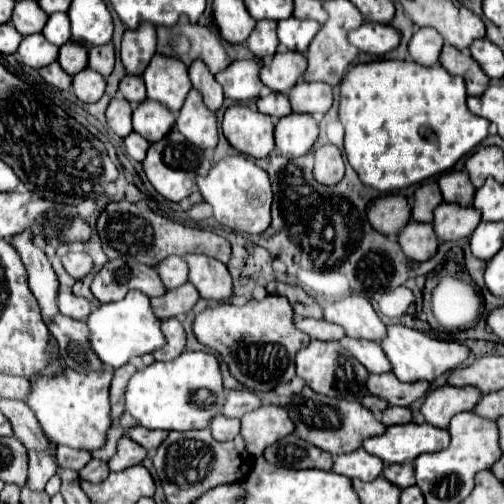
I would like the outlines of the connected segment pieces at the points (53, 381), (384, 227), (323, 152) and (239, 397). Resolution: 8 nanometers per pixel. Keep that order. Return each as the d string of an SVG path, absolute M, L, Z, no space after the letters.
M112 368L104 372L72 372L68 370L60 378L42 376L32 384L32 394L24 398L34 410L42 430L56 442L76 450L94 452L106 444L106 432L112 426L110 418L110 390Z
M402 194L376 198L368 206L368 220L380 234L398 234L410 222L410 206Z
M322 146L316 150L316 164L312 174L314 180L322 186L336 186L344 178L342 152L336 146Z
M232 390L228 392L228 400L224 404L224 416L230 418L242 418L244 414L258 410L262 406L262 400L250 392L250 390Z

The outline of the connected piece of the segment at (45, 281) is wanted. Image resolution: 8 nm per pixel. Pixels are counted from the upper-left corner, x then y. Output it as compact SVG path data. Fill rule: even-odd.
M22 232L14 236L12 246L18 248L18 254L24 258L24 264L30 276L30 290L36 296L40 312L42 312L42 320L48 326L52 318L60 312L56 304L56 296L58 296L56 272L52 270L46 254L38 246L32 244L30 232Z

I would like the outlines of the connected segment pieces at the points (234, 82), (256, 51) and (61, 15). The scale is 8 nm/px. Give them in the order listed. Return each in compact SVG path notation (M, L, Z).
M236 60L226 70L218 72L216 80L224 88L224 96L234 102L258 98L264 88L256 60Z
M258 20L256 28L252 30L252 34L248 38L248 48L258 58L276 54L276 50L278 50L276 20Z
M56 12L48 18L42 34L56 46L62 46L64 42L70 40L70 20L68 20L68 14L66 12Z

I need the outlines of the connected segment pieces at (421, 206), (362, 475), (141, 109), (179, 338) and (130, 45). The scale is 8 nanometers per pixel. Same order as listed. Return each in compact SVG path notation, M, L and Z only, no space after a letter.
M426 182L414 192L414 208L412 220L416 222L432 222L434 208L442 202L442 194L436 182Z
M358 448L356 452L350 454L340 454L334 458L334 468L336 474L344 474L348 478L360 478L364 482L376 480L382 476L384 462L372 454L368 454L364 448Z
M146 98L134 108L134 130L140 132L148 142L162 140L176 122L176 116L164 108L164 104L158 104L156 100Z
M170 318L170 320L164 320L162 322L162 332L168 340L168 344L162 348L162 350L156 350L152 356L156 360L174 360L176 356L180 356L184 350L186 350L186 332L182 328L182 324L176 320L176 318Z
M146 22L136 30L126 30L122 38L122 64L128 74L142 74L156 52L156 28Z

